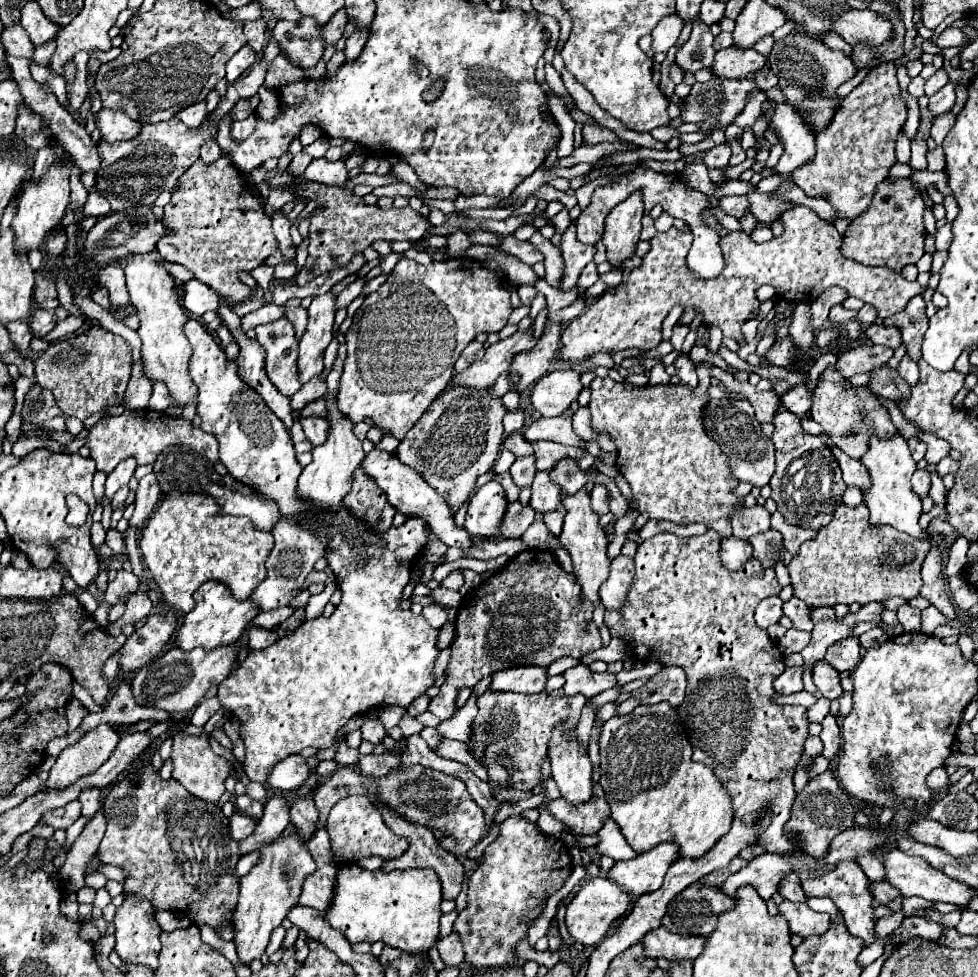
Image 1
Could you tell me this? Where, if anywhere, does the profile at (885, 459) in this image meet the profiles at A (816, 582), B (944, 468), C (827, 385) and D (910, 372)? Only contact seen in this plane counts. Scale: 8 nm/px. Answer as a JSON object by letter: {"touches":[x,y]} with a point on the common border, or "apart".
{"A":{"touches":[891,525]},"B":"apart","C":{"touches":[876,437]},"D":"apart"}

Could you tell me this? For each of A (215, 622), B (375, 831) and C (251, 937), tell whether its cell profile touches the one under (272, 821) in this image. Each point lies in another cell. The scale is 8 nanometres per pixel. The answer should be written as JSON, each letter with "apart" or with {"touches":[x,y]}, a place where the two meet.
{"A":"apart","B":"apart","C":{"touches":[270,842]}}

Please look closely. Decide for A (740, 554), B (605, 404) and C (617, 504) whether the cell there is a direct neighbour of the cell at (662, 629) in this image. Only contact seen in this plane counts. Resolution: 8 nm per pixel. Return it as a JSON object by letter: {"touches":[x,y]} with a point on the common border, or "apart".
{"A":{"touches":[723,563]},"B":{"touches":[715,532]},"C":"apart"}

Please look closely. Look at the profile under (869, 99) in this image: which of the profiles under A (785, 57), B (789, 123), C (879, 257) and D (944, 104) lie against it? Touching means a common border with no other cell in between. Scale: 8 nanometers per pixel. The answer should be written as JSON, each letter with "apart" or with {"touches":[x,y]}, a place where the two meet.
{"A":{"touches":[831,119]},"B":{"touches":[812,156]},"C":{"touches":[871,199]},"D":"apart"}

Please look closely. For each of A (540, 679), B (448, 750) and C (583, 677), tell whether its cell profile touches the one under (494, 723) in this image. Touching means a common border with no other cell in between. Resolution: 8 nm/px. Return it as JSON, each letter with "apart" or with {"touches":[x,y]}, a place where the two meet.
{"A":{"touches":[516,692]},"B":{"touches":[473,756]},"C":{"touches":[574,694]}}

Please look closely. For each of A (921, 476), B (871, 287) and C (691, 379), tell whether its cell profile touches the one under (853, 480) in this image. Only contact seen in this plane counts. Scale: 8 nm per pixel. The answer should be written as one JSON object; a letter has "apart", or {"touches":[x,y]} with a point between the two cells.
{"A":"apart","B":"apart","C":"apart"}

